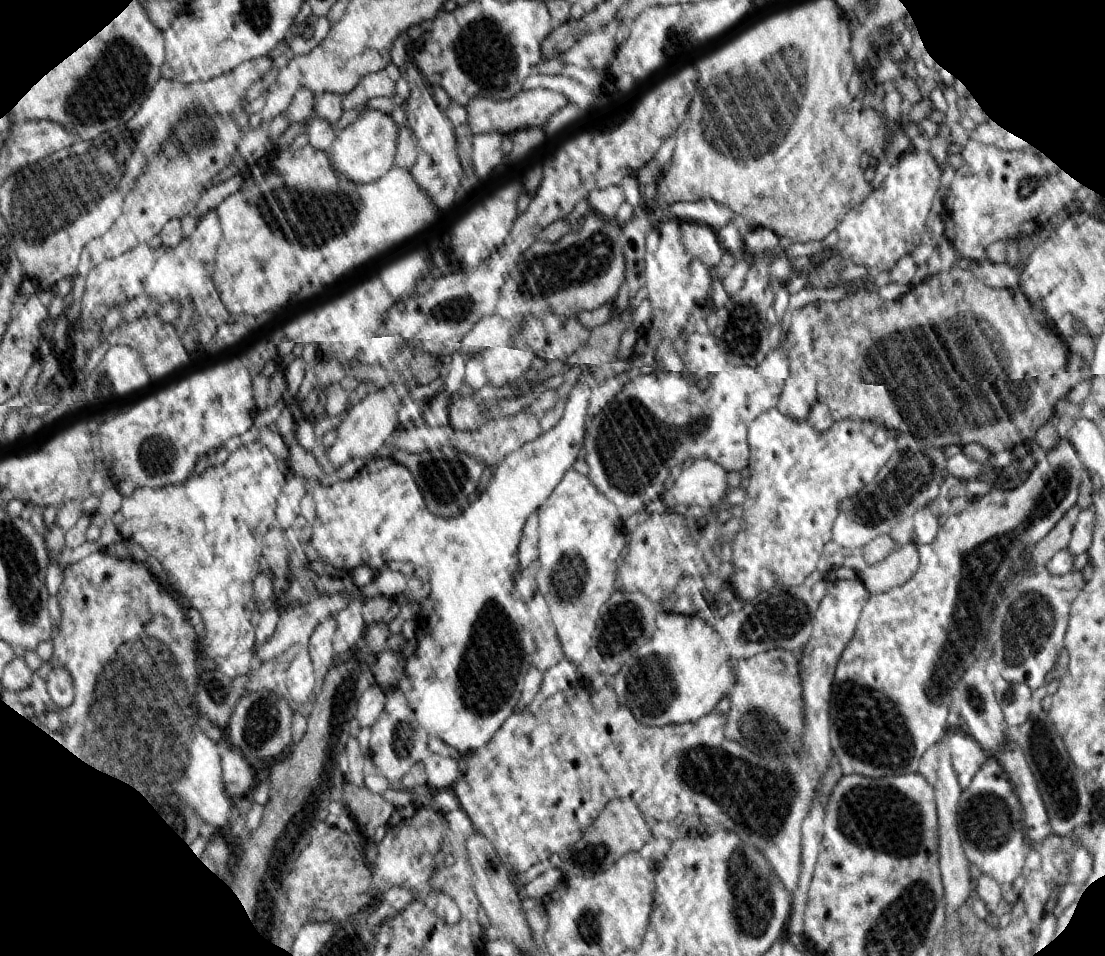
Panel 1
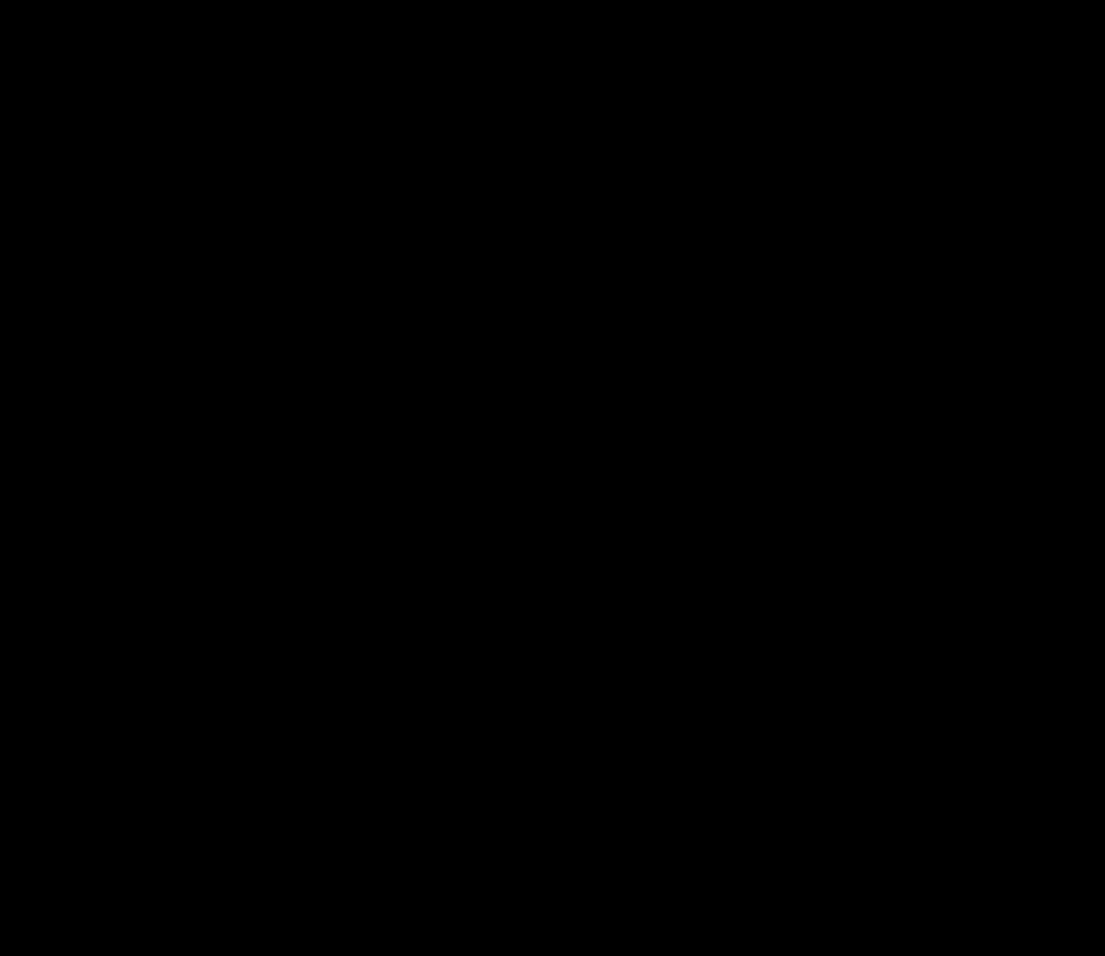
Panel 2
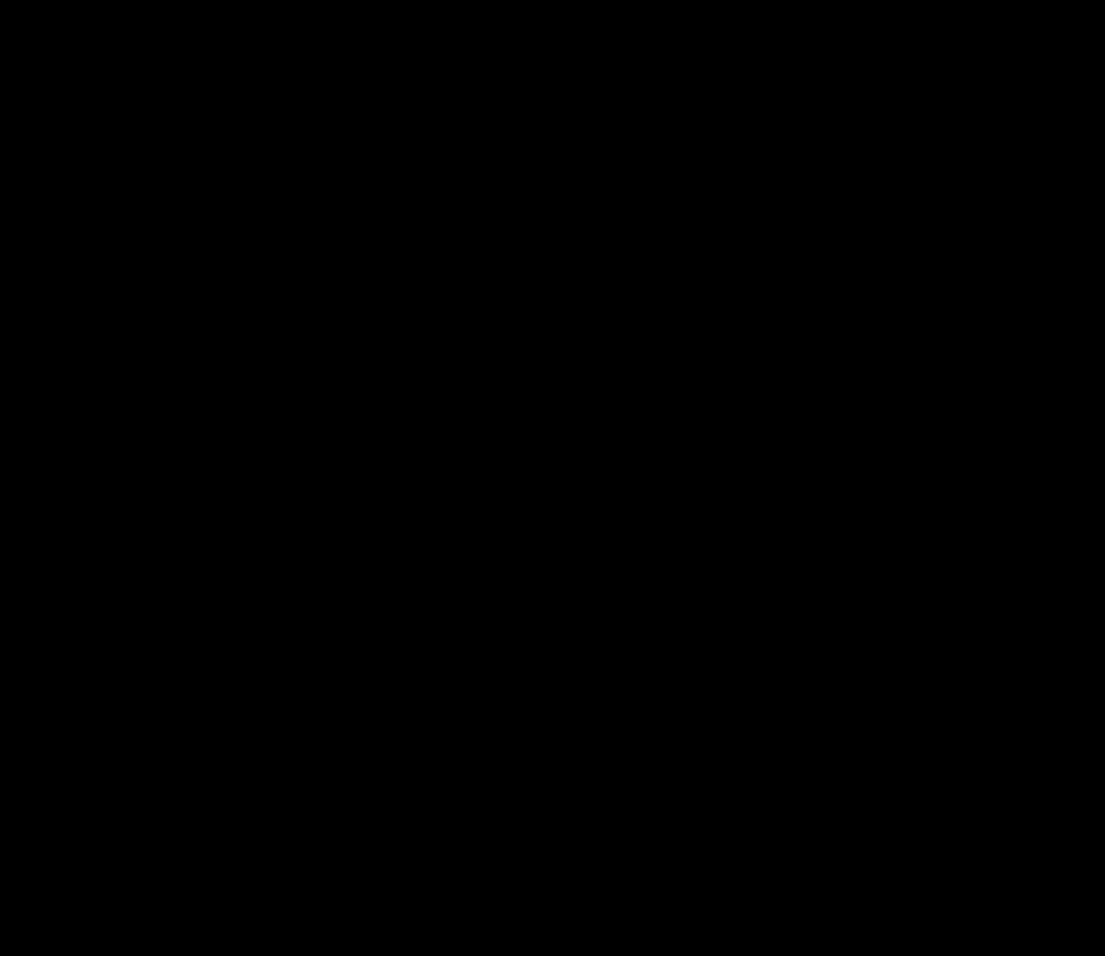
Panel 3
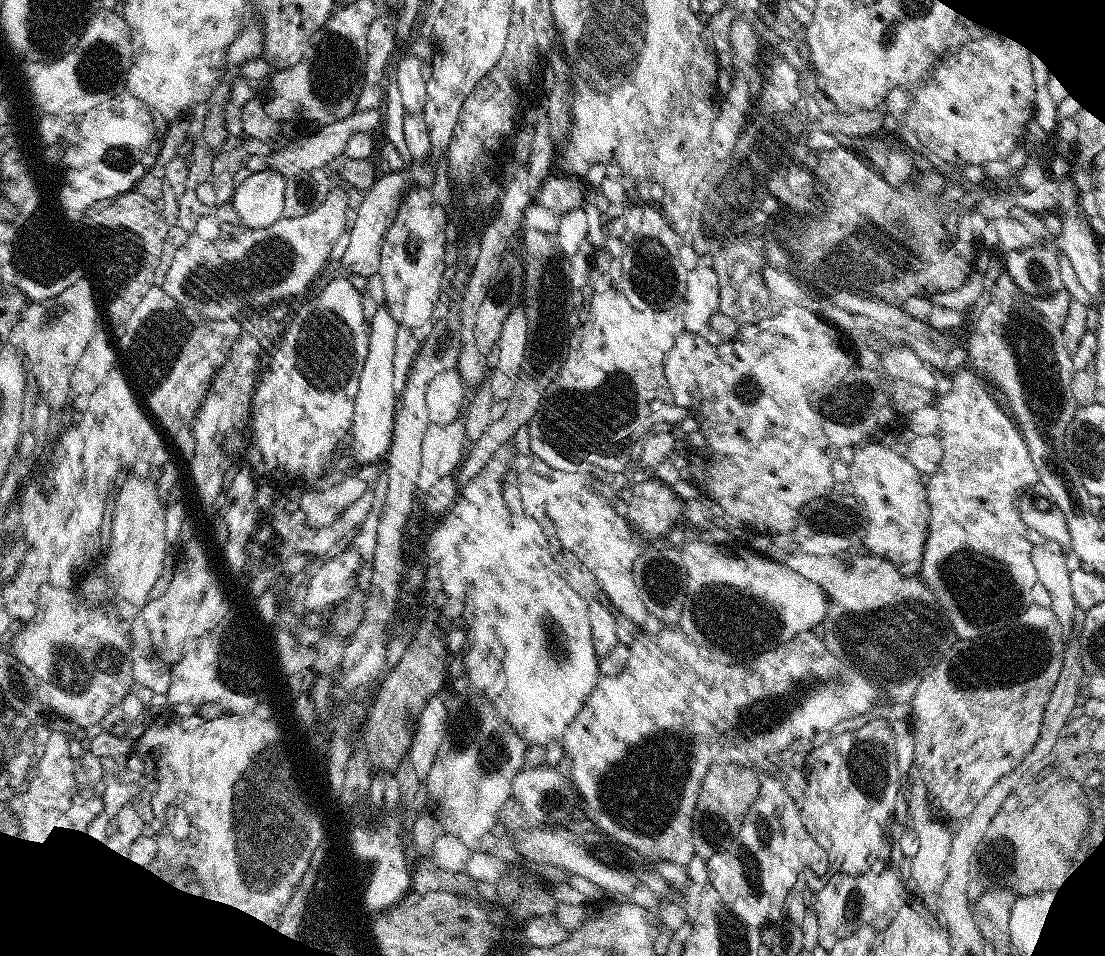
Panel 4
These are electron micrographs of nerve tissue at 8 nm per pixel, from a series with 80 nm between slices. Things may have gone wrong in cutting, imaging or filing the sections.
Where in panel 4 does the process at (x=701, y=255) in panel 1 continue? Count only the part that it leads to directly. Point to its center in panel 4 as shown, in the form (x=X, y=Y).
(x=559, y=196)

